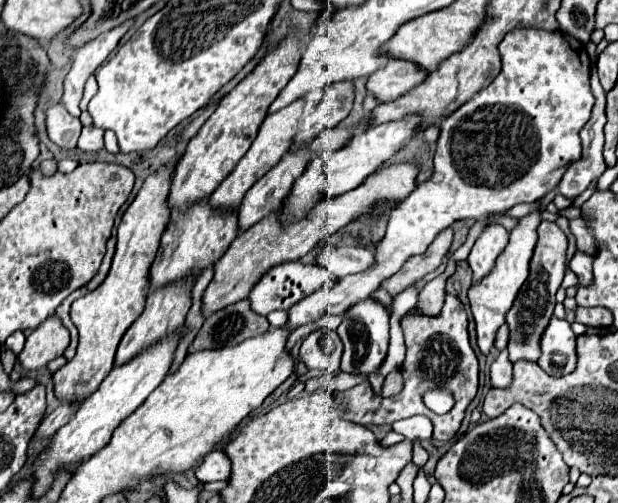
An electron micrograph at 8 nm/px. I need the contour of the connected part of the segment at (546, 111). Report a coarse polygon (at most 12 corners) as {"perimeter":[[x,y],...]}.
{"perimeter":[[506,34],[502,70],[440,124],[434,174],[378,262],[288,310],[342,314],[452,222],[536,202],[590,120],[582,42]]}

